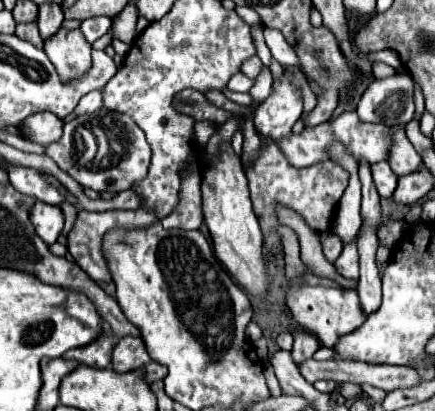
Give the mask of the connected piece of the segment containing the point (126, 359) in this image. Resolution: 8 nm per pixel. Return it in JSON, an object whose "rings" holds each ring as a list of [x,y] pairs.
{"rings":[[[122,337],[114,351],[112,351],[112,369],[118,373],[128,373],[134,369],[144,369],[146,375],[144,379],[148,383],[154,383],[158,379],[166,377],[166,367],[158,365],[152,361],[152,357],[148,355],[144,341],[140,337]]]}

